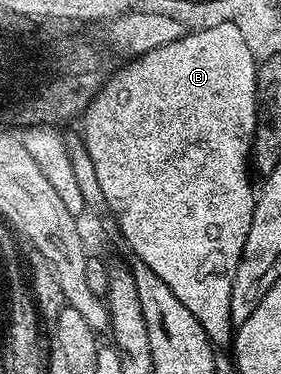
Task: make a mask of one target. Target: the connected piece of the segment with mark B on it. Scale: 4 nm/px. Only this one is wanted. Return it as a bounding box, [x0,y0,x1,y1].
[82,23,258,347]

